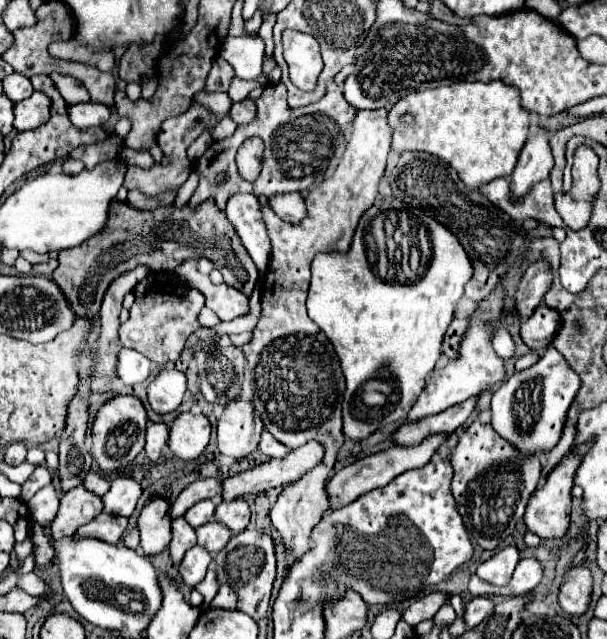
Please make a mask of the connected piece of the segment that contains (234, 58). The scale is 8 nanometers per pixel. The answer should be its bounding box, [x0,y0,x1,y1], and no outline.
[221,36,265,80]

